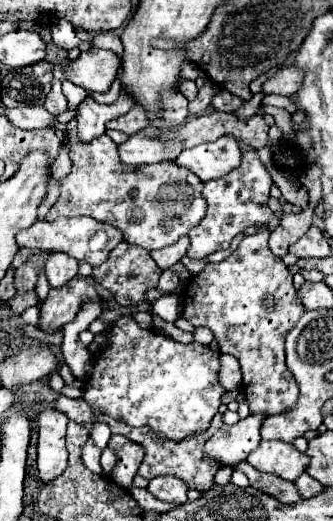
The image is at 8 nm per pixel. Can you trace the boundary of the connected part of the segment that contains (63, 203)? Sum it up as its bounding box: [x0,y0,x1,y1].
[47,131,207,251]

